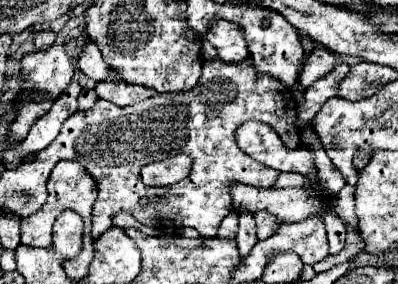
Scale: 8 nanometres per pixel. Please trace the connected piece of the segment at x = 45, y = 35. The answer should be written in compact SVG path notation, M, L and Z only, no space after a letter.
M40 30L40 32L36 32L36 38L34 38L34 46L36 46L38 50L44 50L44 48L48 48L50 44L54 44L54 40L56 40L56 34L54 34L54 32L46 32L46 30Z

